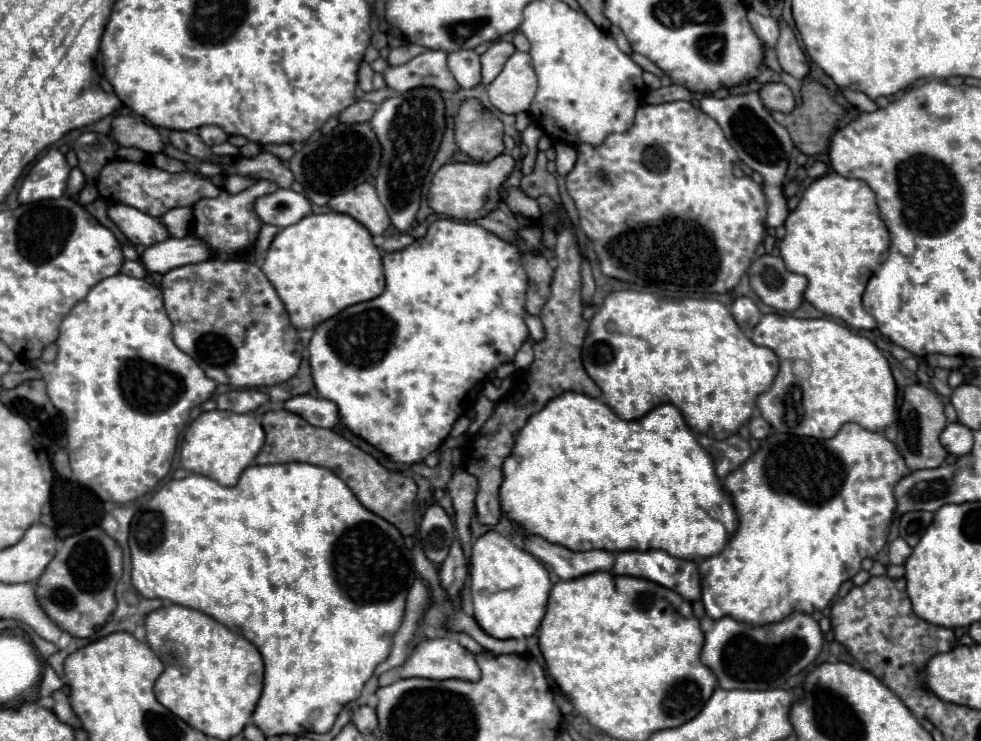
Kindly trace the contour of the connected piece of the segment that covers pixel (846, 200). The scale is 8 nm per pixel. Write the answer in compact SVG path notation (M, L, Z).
M838 173L816 179L804 191L784 227L786 237L780 241L780 255L792 273L808 279L806 301L854 329L874 329L876 321L864 311L862 293L870 275L876 271L874 267L888 257L890 233L880 219L876 195L868 183Z

